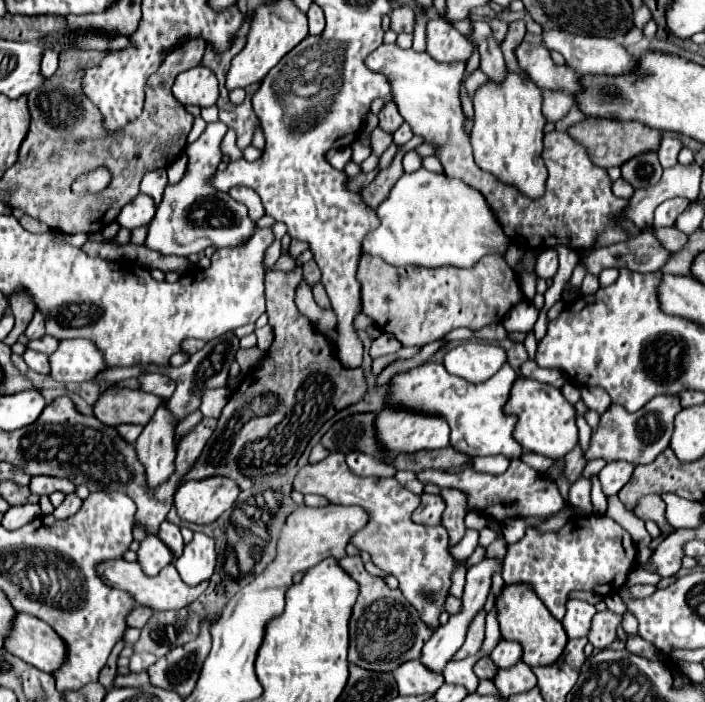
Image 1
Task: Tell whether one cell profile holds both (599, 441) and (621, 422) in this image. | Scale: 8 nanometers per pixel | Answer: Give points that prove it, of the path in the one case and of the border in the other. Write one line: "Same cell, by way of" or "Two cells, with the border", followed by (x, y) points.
Same cell, by way of (608, 429)

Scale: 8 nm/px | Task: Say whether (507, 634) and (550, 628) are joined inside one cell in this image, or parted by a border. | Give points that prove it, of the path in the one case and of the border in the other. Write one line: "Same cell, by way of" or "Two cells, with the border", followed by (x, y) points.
Same cell, by way of (531, 632)

